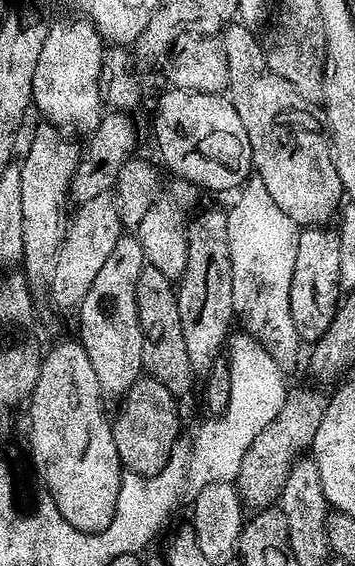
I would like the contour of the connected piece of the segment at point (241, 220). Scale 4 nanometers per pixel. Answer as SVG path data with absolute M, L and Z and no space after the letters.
M258 179L252 180L239 195L239 206L230 210L227 230L233 267L235 317L238 324L239 321L243 324L240 325L242 332L259 341L261 347L269 351L271 358L279 364L279 368L287 371L298 359L301 347L290 311L290 287L299 233L291 217L285 215L277 203L273 203L269 191L265 191Z

